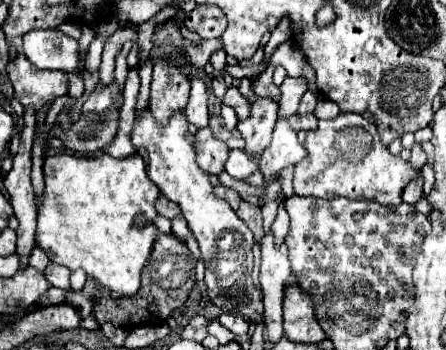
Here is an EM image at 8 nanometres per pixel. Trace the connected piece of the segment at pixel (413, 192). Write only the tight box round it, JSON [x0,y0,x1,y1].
[402,175,422,205]

